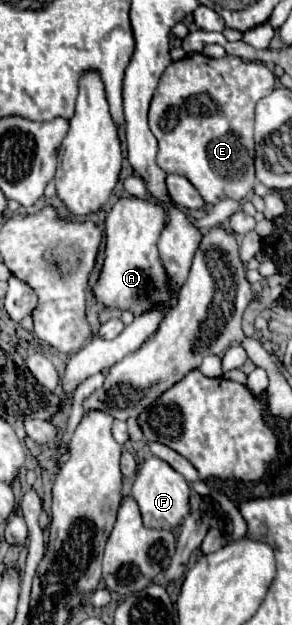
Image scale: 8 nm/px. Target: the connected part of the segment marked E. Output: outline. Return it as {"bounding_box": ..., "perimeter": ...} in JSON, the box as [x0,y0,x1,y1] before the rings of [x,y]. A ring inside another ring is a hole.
{"bounding_box":[150,54,276,204],"perimeter":[[[188,54],[172,62],[154,92],[150,130],[158,140],[158,166],[164,172],[186,176],[206,204],[224,198],[244,200],[256,182],[254,176],[254,106],[274,90],[276,76],[262,62],[244,62],[236,56],[222,60]]]}

